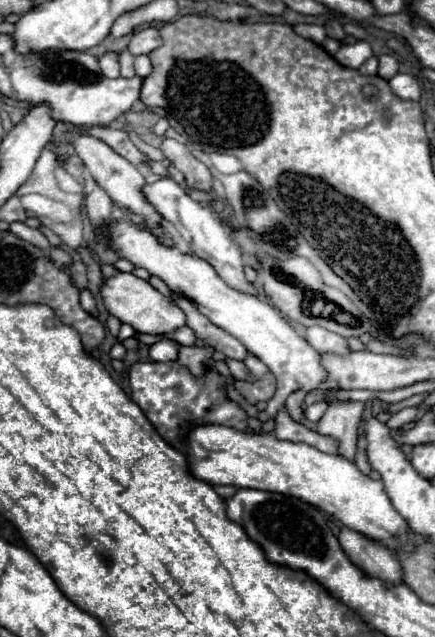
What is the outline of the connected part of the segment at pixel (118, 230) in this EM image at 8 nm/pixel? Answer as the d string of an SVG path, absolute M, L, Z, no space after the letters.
M111 220L111 230L113 230L113 242L111 242L113 250L117 250L123 258L133 262L133 266L149 270L149 274L159 276L171 290L195 302L201 314L205 314L215 326L235 336L253 356L259 356L259 360L263 360L275 372L277 392L267 402L267 408L258 412L257 418L262 423L275 419L279 408L283 406L283 402L291 392L299 388L315 392L319 382L325 380L327 372L323 370L315 348L311 348L311 344L307 344L307 340L293 330L293 326L279 314L279 310L271 302L233 290L219 278L219 274L215 272L215 268L211 268L211 264L207 264L205 260L201 260L191 252L181 252L175 246L167 248L165 244L159 242L159 238L153 232L149 232L143 226L135 226L127 220Z

